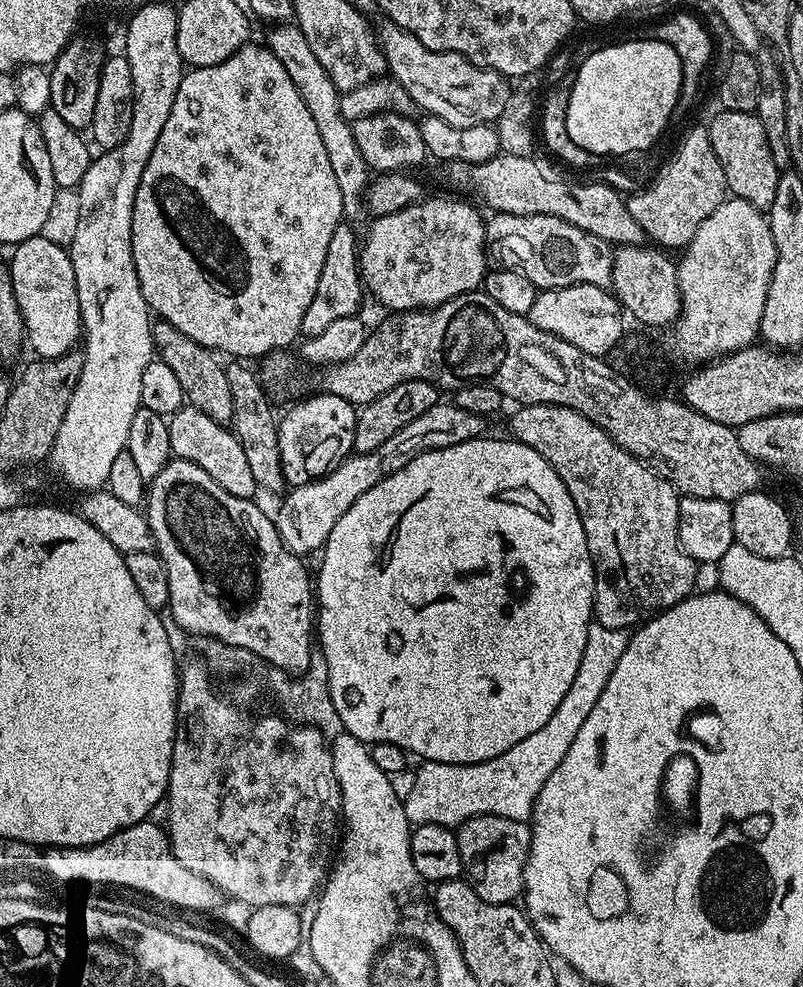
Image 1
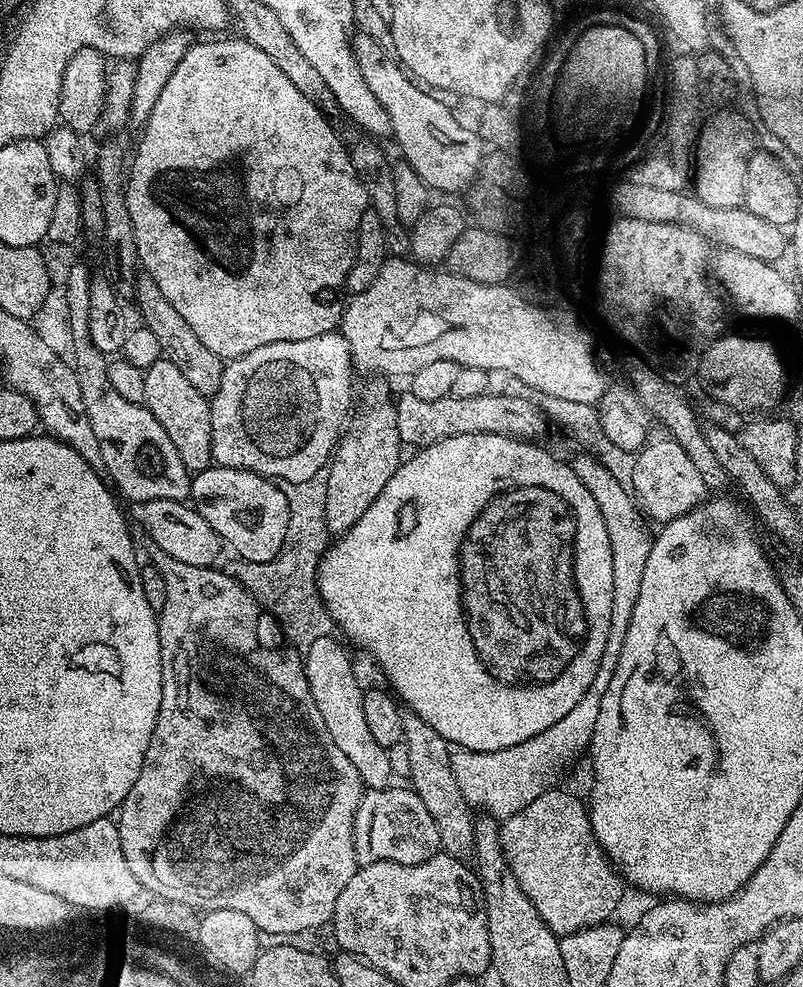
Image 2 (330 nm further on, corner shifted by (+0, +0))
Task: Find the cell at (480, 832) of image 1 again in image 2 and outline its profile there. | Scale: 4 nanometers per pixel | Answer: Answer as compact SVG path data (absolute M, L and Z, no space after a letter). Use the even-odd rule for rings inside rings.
M557 786L547 792L538 794L530 806L522 806L518 814L508 816L500 824L500 841L502 854L522 888L522 894L534 902L534 910L542 914L542 922L550 926L557 937L569 936L583 928L595 924L607 924L613 919L616 907L624 900L626 881L616 871L608 855L602 850L600 843L594 838L592 823L588 821L588 810L583 799L563 792Z

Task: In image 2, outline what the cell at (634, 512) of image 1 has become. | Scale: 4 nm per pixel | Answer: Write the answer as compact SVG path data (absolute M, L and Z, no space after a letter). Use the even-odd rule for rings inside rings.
M411 390L404 396L397 395L394 403L398 418L398 434L401 445L413 444L413 449L419 450L434 442L442 442L442 438L454 438L458 434L498 434L510 436L514 440L531 441L540 438L546 425L546 417L539 407L520 396L492 396L485 394L478 398L438 398L438 402L422 402L422 398L414 398Z

